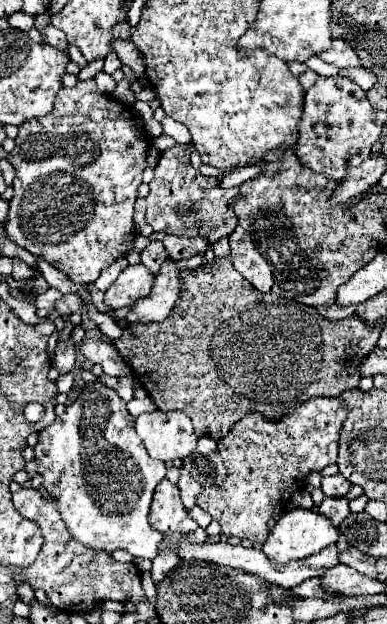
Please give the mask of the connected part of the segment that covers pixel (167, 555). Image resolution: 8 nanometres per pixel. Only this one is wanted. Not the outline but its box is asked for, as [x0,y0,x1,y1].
[151,549,179,587]

